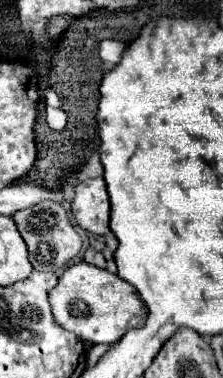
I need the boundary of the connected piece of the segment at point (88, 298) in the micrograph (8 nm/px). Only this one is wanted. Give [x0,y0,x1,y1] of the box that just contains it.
[49,262,147,344]

